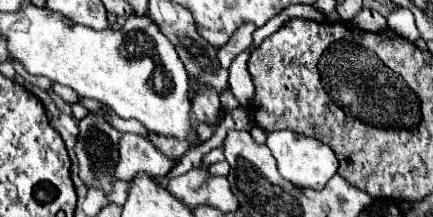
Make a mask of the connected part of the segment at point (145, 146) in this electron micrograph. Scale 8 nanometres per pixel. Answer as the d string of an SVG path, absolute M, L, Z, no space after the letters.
M122 133L118 141L118 155L120 157L114 169L114 179L122 181L128 181L128 177L136 175L138 171L154 173L164 179L176 165L176 161L158 151L148 137L140 137L134 133Z

